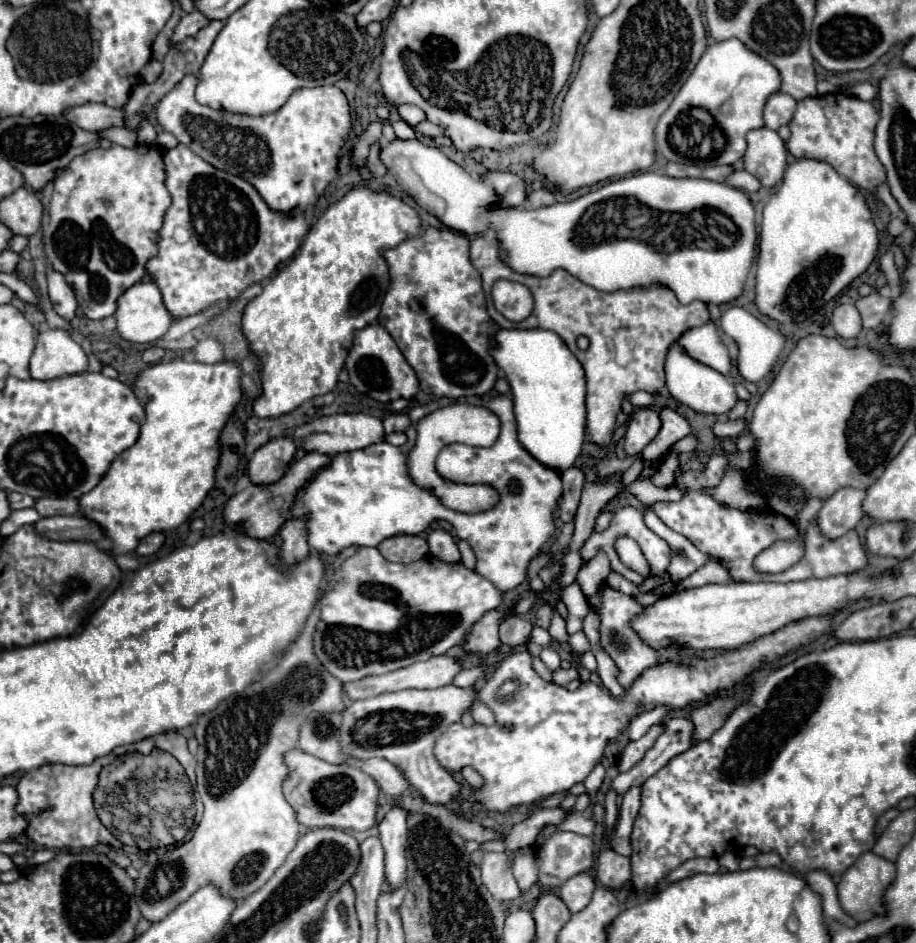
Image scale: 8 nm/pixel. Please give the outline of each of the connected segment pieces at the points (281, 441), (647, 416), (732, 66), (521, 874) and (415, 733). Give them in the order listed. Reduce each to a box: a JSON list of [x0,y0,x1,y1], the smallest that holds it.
[[246,438,296,484],[624,408,660,456],[654,38,780,166],[514,848,538,890],[340,684,476,804]]

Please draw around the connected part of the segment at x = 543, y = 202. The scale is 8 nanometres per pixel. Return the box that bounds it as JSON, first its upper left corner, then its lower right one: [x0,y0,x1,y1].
[528,188,554,206]

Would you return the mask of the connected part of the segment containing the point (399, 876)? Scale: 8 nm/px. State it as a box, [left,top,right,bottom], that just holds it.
[376,802,408,890]

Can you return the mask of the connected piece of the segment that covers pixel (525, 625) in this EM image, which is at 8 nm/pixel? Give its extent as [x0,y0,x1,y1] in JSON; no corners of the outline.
[500,616,532,646]

